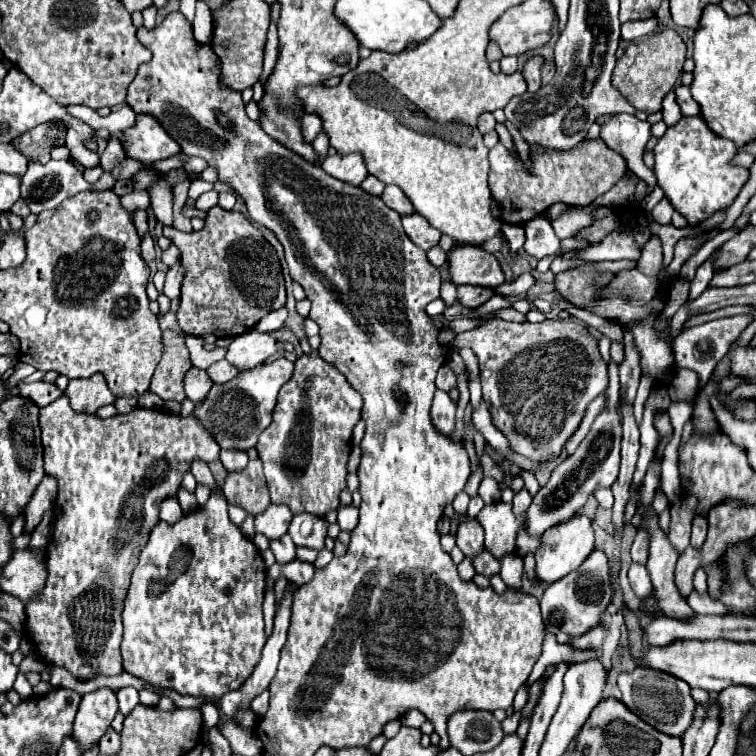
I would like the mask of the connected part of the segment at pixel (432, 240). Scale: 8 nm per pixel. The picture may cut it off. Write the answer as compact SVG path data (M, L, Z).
M412 214L412 216L408 216L408 218L402 218L402 224L404 224L404 230L406 230L408 238L410 238L416 246L420 246L420 248L424 248L424 250L434 248L434 246L438 244L440 236L442 236L440 230L432 228L432 226L428 224L428 220L422 218L420 214Z

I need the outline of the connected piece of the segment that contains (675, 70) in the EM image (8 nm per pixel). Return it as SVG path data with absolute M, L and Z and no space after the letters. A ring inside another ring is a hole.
M660 30L652 36L646 36L640 42L632 42L624 56L618 60L612 76L612 84L626 96L626 100L646 114L658 112L662 108L662 98L670 92L682 74L682 64L686 60L686 44L676 30Z

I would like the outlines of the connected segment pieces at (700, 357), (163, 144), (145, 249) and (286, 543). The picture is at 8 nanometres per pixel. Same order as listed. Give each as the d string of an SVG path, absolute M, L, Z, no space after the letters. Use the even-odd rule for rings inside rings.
M738 314L738 316L730 316L730 318L720 318L720 320L712 320L706 322L702 326L694 326L688 330L682 330L672 344L672 352L674 352L674 364L678 368L688 368L694 370L700 378L700 388L698 392L706 386L706 382L710 380L716 364L726 356L726 352L730 350L730 344L742 334L742 330L754 320L752 314Z
M138 114L136 124L124 130L120 144L124 154L138 160L144 170L152 170L158 160L166 160L182 152L180 144L152 114Z
M146 234L144 240L142 240L142 258L144 258L146 264L150 264L154 260L154 250L156 250L154 238L150 234Z
M288 534L284 538L272 540L270 542L270 550L274 552L278 564L286 564L286 562L296 560L296 544L292 542L292 538Z

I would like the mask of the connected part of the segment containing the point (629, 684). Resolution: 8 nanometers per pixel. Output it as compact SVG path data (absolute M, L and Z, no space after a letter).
M636 668L630 674L618 676L618 688L622 692L622 704L626 708L630 708L640 720L668 736L682 736L684 728L688 728L688 722L692 722L692 706L696 702L688 692L688 684L684 686L680 678L674 678L658 670Z

